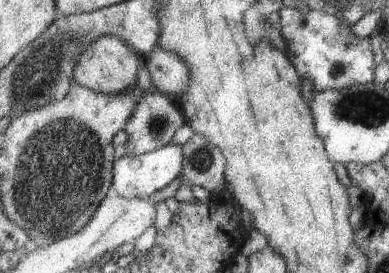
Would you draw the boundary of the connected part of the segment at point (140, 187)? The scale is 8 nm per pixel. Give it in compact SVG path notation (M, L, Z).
M168 144L166 147L139 156L123 155L115 161L113 187L118 195L125 198L142 198L144 200L152 193L170 185L174 179L181 178L183 163L183 146L177 144Z

